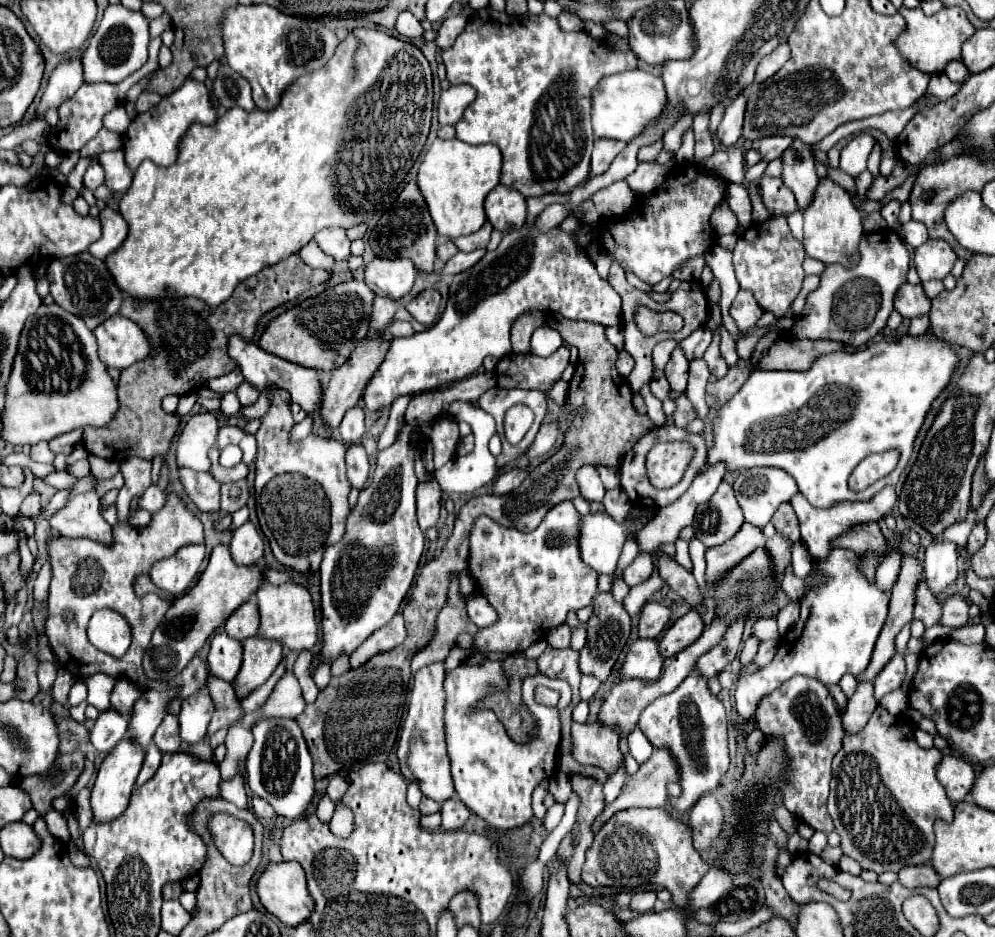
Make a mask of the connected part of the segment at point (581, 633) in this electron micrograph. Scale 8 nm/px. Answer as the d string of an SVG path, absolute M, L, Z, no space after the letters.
M580 623L580 625L576 625L576 627L572 629L570 647L572 647L574 651L580 651L580 647L584 647L584 643L586 643L586 629L584 629L584 625Z

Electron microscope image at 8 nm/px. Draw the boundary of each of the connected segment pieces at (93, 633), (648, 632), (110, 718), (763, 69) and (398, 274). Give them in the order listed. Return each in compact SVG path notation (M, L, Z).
M96 611L88 625L88 639L96 649L120 657L130 645L130 627L126 619L114 611Z
M646 603L642 613L640 613L640 637L656 637L664 631L666 623L670 619L670 609L660 605L660 603Z
M110 707L108 711L98 715L94 727L90 729L90 741L96 751L110 753L120 743L120 739L124 739L126 729L128 729L128 717Z
M784 43L776 51L772 51L768 57L764 57L764 61L760 61L760 65L756 69L756 81L760 83L760 81L772 77L788 59L790 59L790 49L788 49L788 43Z
M374 259L364 267L364 283L390 299L402 299L414 285L416 267L408 259Z

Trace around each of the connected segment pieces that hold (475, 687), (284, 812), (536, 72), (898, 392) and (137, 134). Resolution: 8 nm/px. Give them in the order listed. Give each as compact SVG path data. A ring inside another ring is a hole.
M486 661L478 667L460 665L444 679L444 691L446 691L446 711L444 711L444 727L446 727L446 745L448 745L448 757L452 765L452 779L458 799L476 815L480 815L484 821L488 821L492 827L498 829L514 829L522 827L532 817L532 791L534 787L546 777L546 759L554 757L558 753L560 743L560 721L558 711L566 705L570 705L570 685L560 679L550 679L542 673L528 675L522 679L522 703L528 707L528 711L536 719L538 733L528 745L518 745L510 739L510 735L504 731L504 725L498 721L498 717L492 711L482 713L468 713L470 705L484 697L490 685L498 681L498 661ZM538 685L544 685L548 689L554 689L560 693L558 707L544 707L534 701L534 689Z
M260 717L252 725L254 745L246 757L246 783L258 797L266 799L274 811L282 817L302 815L314 795L314 775L312 775L312 757L300 725L296 719L288 717Z
M490 7L474 13L464 33L450 49L442 53L442 59L452 86L468 84L478 91L476 101L456 123L456 137L470 145L494 143L502 151L500 183L520 191L524 197L544 195L548 185L550 193L568 195L576 185L582 185L586 181L594 143L590 127L590 89L596 87L598 81L606 75L636 69L636 55L632 51L604 51L604 43L590 39L584 31L560 31L556 19L548 17L546 13L510 17L508 13L498 13Z
M924 331L922 335L902 335L898 341L880 341L868 345L864 351L838 351L822 355L814 361L810 371L762 371L754 369L742 389L718 411L714 425L714 447L710 451L710 465L716 461L726 461L728 471L750 469L750 467L778 467L790 473L800 493L816 507L830 507L836 501L866 501L876 495L886 485L896 485L900 473L910 461L914 451L914 441L920 427L930 413L932 403L952 381L958 369L960 355L940 341L936 333ZM886 449L900 449L898 467L886 477L878 479L864 491L852 491L848 487L848 477L854 467L872 453L882 453Z
M186 81L176 93L164 97L156 109L148 113L136 115L136 119L130 123L126 135L124 135L124 155L126 155L126 165L128 169L138 169L138 165L146 159L150 159L156 165L168 167L176 161L176 151L178 151L178 141L186 133L188 125L200 121L200 123L214 123L216 121L216 111L208 99L208 89L204 83L196 81Z

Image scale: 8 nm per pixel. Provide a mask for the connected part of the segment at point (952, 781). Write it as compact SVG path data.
M944 755L936 767L936 777L944 785L948 799L952 803L960 803L968 795L974 779L976 779L976 773L974 773L972 765L968 765L968 761L964 761L962 757Z

